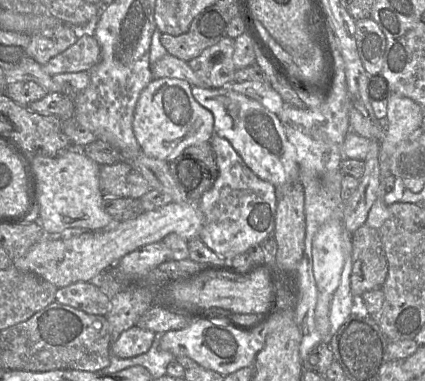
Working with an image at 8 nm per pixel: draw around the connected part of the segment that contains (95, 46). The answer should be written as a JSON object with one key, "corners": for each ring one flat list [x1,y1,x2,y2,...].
{"corners":[[90,27,79,28,77,42,42,65,43,70,53,76,59,73,89,71,101,57,101,48]]}

